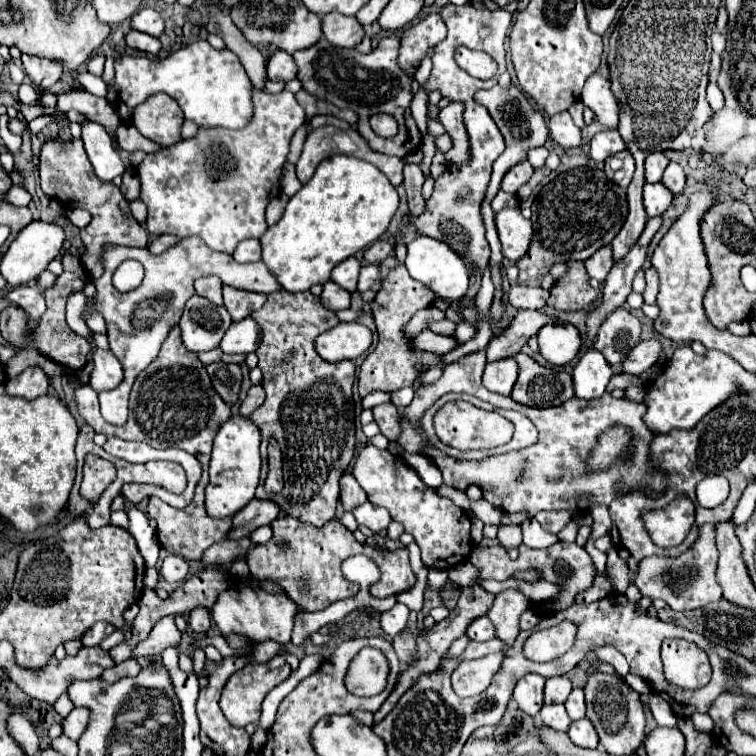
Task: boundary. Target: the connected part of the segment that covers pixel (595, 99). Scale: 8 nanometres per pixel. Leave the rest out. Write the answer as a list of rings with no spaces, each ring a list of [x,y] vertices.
[[[594,72],[586,80],[580,98],[582,98],[584,106],[588,106],[604,126],[608,126],[608,128],[618,126],[616,98],[614,98],[614,94],[610,90],[610,82],[606,78],[602,78],[598,72]]]

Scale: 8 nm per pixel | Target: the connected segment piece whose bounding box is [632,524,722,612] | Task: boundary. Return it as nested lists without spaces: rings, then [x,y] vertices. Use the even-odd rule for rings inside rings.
[[[715,524],[700,526],[696,542],[680,556],[676,556],[676,558],[650,556],[650,558],[640,560],[638,570],[632,574],[632,584],[636,584],[636,588],[642,592],[642,596],[648,596],[652,600],[662,598],[676,612],[694,610],[694,608],[720,600],[722,586],[716,580],[718,550],[716,550],[715,537]]]

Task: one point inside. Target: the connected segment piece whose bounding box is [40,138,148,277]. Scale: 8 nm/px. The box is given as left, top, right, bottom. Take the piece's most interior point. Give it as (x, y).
(65, 173)

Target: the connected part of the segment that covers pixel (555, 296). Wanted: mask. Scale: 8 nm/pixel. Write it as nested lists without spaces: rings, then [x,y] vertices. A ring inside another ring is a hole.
[[[570,262],[568,274],[558,280],[550,292],[548,306],[556,310],[582,310],[596,300],[598,292],[588,284],[584,262]]]

